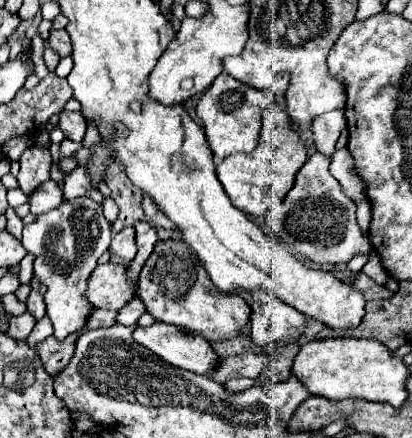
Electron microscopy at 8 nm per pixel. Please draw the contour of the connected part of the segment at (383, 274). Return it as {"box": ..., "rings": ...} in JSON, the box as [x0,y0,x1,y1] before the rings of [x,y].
{"box":[362,252,388,284],"rings":[[[370,252],[370,254],[368,254],[368,262],[364,264],[362,272],[364,272],[366,276],[370,276],[376,284],[384,284],[384,282],[388,280],[388,272],[384,270],[384,266],[382,266],[382,262],[380,262],[380,256],[378,256],[376,252]]]}

